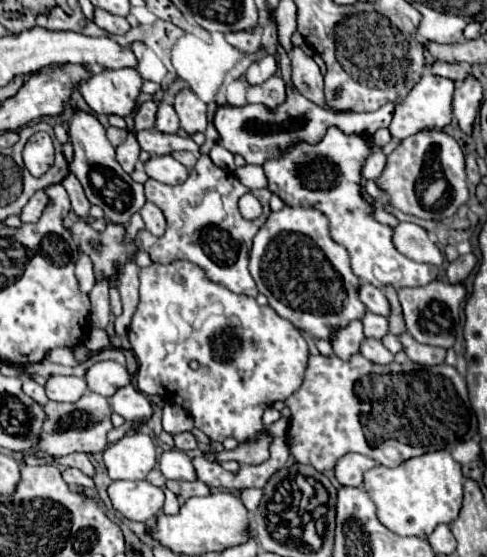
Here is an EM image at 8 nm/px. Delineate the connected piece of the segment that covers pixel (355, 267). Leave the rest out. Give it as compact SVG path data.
M328 127L324 139L316 145L296 143L290 151L264 163L268 189L276 193L286 205L314 207L330 221L330 233L336 243L346 247L354 275L362 283L382 287L420 287L436 279L438 267L428 263L414 263L392 245L392 227L386 227L370 217L372 205L362 197L360 171L368 159L370 149L364 135L346 135L338 127Z

